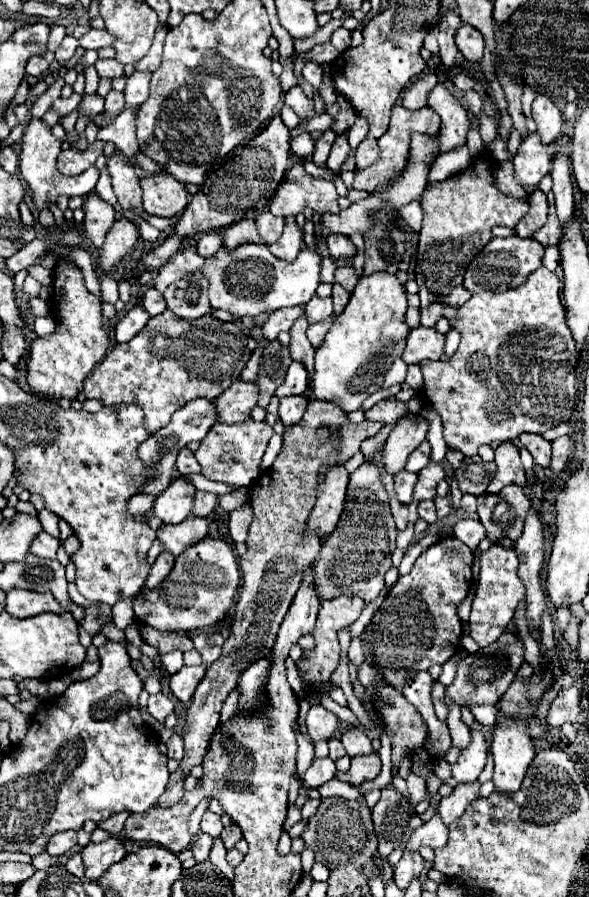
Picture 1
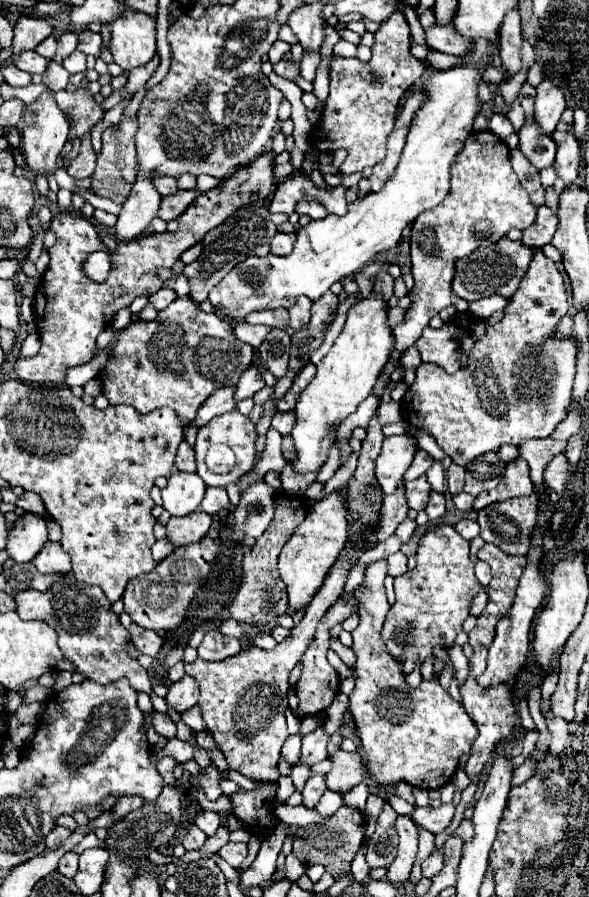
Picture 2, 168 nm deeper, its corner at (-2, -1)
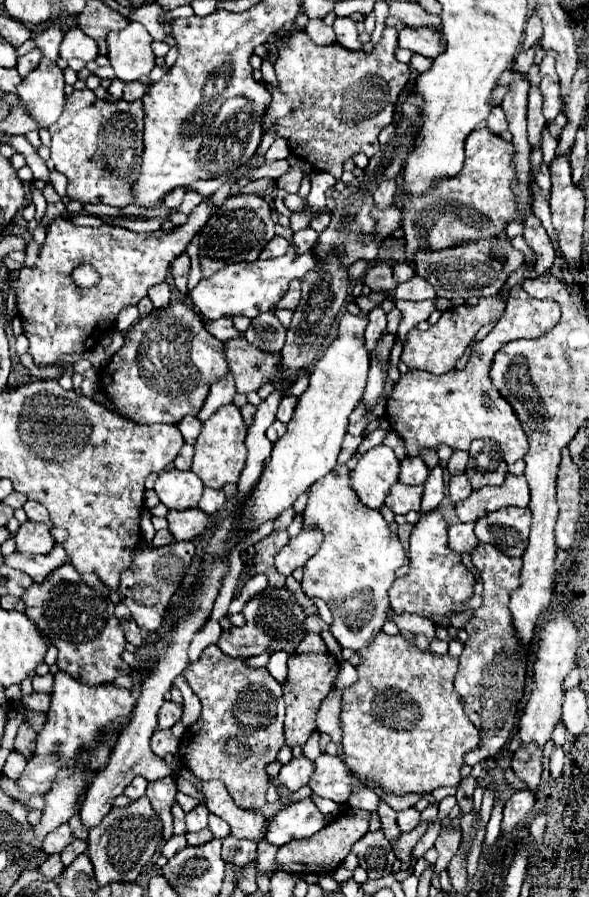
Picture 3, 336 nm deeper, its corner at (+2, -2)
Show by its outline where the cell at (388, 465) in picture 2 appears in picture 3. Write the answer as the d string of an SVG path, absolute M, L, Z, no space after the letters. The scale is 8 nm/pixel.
M379 444L361 456L351 472L351 486L365 506L381 508L391 486L399 478L399 470L401 466L393 448Z

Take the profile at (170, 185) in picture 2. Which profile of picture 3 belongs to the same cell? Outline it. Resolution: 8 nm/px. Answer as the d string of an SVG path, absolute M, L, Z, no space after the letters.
M175 188L175 190L171 190L169 194L165 194L163 204L165 204L167 208L179 208L179 204L183 202L183 196L185 196L185 190L183 190L183 188Z

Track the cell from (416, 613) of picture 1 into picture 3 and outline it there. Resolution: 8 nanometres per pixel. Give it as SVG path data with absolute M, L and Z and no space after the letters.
M433 510L429 514L421 514L419 522L411 532L411 550L409 550L409 572L403 578L397 578L389 588L391 606L397 614L419 614L425 618L433 618L435 626L451 628L451 616L459 614L457 608L473 598L475 576L461 562L461 554L449 548L447 542L447 524L443 516Z

